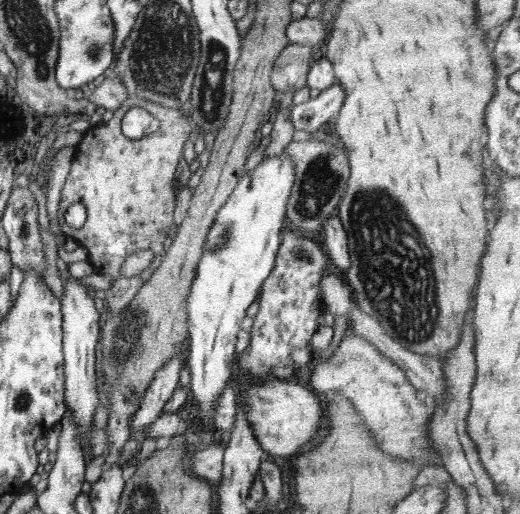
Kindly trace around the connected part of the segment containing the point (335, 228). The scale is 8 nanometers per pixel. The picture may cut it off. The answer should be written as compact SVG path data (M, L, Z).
M334 215L324 223L323 230L326 235L326 249L328 257L332 261L335 269L340 273L345 273L350 267L350 253L348 253L348 237L344 232L339 216Z

